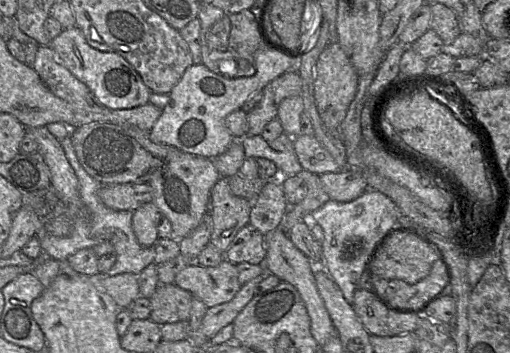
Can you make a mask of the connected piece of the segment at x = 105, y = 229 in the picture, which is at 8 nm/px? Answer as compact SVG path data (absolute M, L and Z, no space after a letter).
M66 136L61 138L59 142L78 179L80 198L88 215L73 216L72 213L68 211L68 207L65 207L61 202L57 202L55 206L48 208L46 200L44 199L44 192L32 192L31 194L25 195L24 198L27 205L32 207L43 220L65 213L70 216L73 223L71 233L65 237L52 236L41 230L37 237L40 240L43 252L45 252L49 258L65 260L78 250L93 248L104 241L108 241L114 247L116 261L106 274L110 276L126 272L139 274L147 265L154 262L154 244L150 247L143 247L139 244L132 228L133 211L114 210L108 208L101 202L98 197L98 191L103 184L90 176L81 166L73 149L70 137Z

